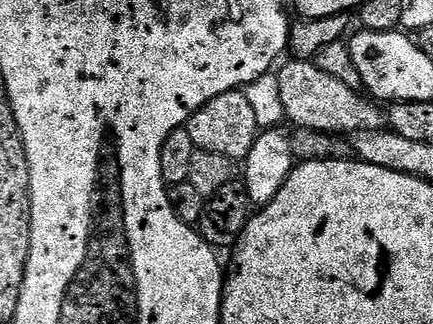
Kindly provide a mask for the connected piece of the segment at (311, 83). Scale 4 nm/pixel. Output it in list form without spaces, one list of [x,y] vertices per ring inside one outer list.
[[[284,61],[278,67],[277,77],[281,84],[281,104],[285,107],[283,117],[288,123],[292,122],[292,127],[313,128],[340,136],[354,136],[361,132],[384,129],[384,111],[379,111],[380,107],[370,97],[349,88],[349,84],[341,84],[341,80],[329,76],[329,72],[321,72],[314,61]]]

